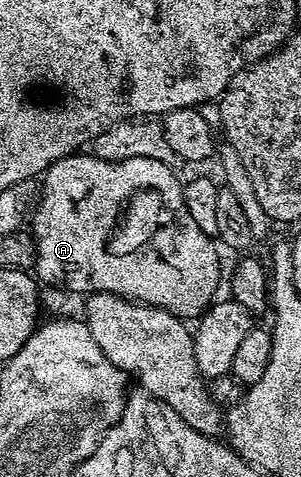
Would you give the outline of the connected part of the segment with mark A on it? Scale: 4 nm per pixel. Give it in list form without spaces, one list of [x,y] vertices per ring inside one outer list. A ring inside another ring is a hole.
[[[77,152],[68,154],[62,160],[58,160],[49,166],[42,175],[42,181],[38,186],[38,197],[34,203],[34,209],[30,214],[30,233],[36,241],[36,260],[34,274],[45,287],[61,286],[72,294],[87,296],[89,294],[116,294],[120,298],[127,298],[137,304],[157,306],[163,310],[169,310],[181,320],[195,319],[204,313],[212,305],[217,297],[216,285],[220,282],[220,254],[216,251],[217,243],[190,217],[184,199],[184,187],[181,179],[176,179],[177,171],[171,166],[162,164],[162,160],[150,160],[146,156],[134,156],[126,160],[111,162],[102,160],[91,152]]]

